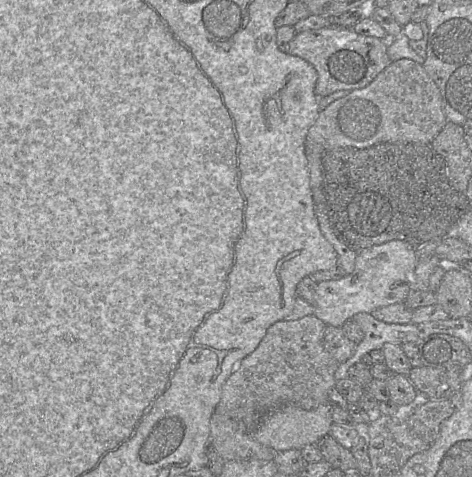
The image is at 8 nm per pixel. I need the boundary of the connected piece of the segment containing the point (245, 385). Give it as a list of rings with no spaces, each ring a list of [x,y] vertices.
[[[315,315],[298,320],[281,320],[270,326],[257,348],[240,361],[222,387],[220,402],[210,421],[210,444],[217,454],[226,461],[274,460],[277,451],[256,441],[253,430],[263,415],[281,406],[292,405],[304,410],[314,410],[330,403],[329,393],[335,386],[335,371],[339,363],[322,345],[322,334],[326,324]]]

